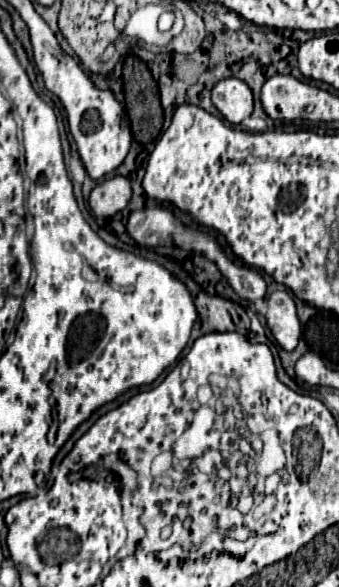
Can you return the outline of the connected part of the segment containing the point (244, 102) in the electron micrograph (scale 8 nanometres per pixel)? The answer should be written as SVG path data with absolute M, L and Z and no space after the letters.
M224 78L212 88L212 102L232 124L240 124L252 114L252 90L240 78Z

